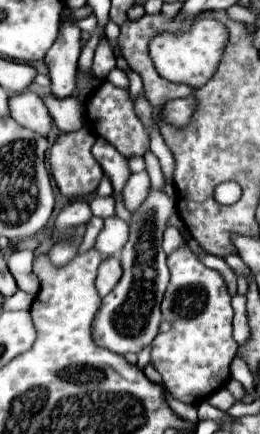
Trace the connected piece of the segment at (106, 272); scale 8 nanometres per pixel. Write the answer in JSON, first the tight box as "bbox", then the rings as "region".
{"bbox":[97,256,123,296],"region":[[[111,256],[109,260],[103,260],[101,266],[99,266],[99,274],[97,274],[97,290],[99,290],[99,296],[107,296],[115,284],[119,282],[123,270],[121,270],[121,262],[119,262],[119,256]]]}

